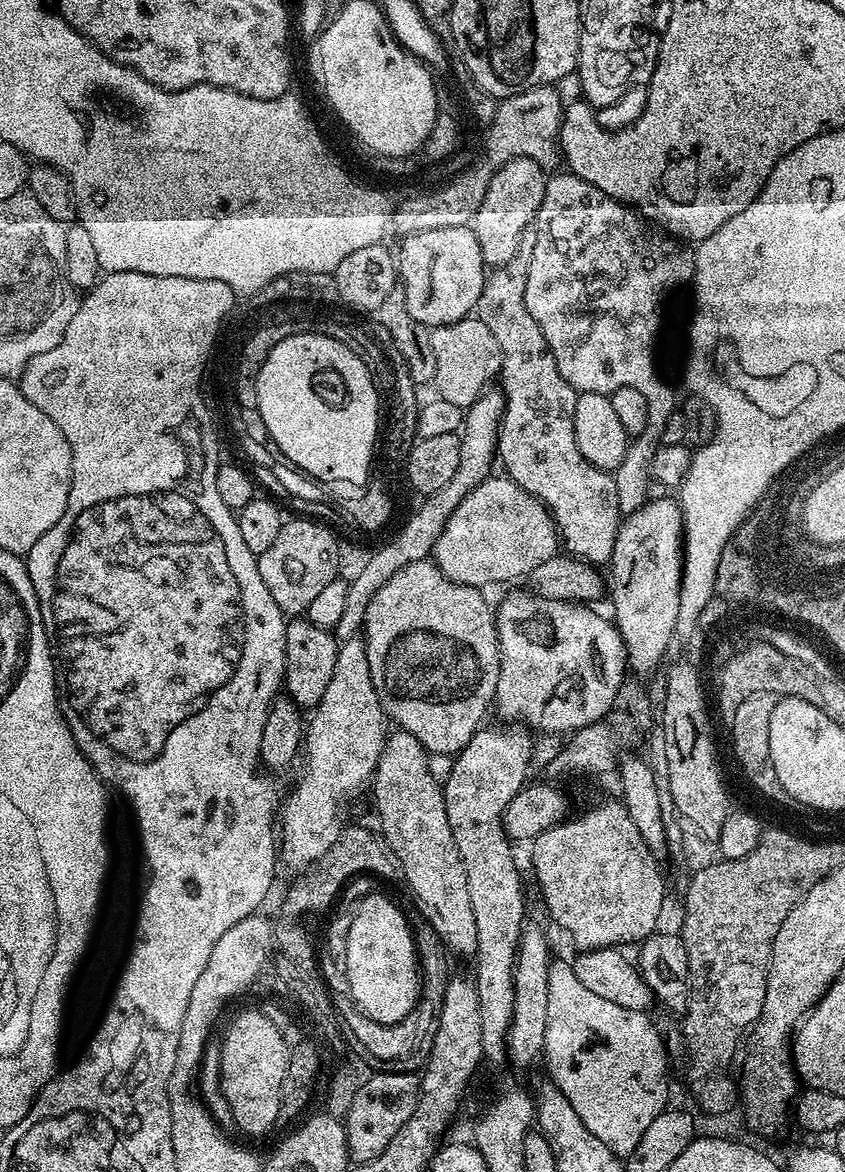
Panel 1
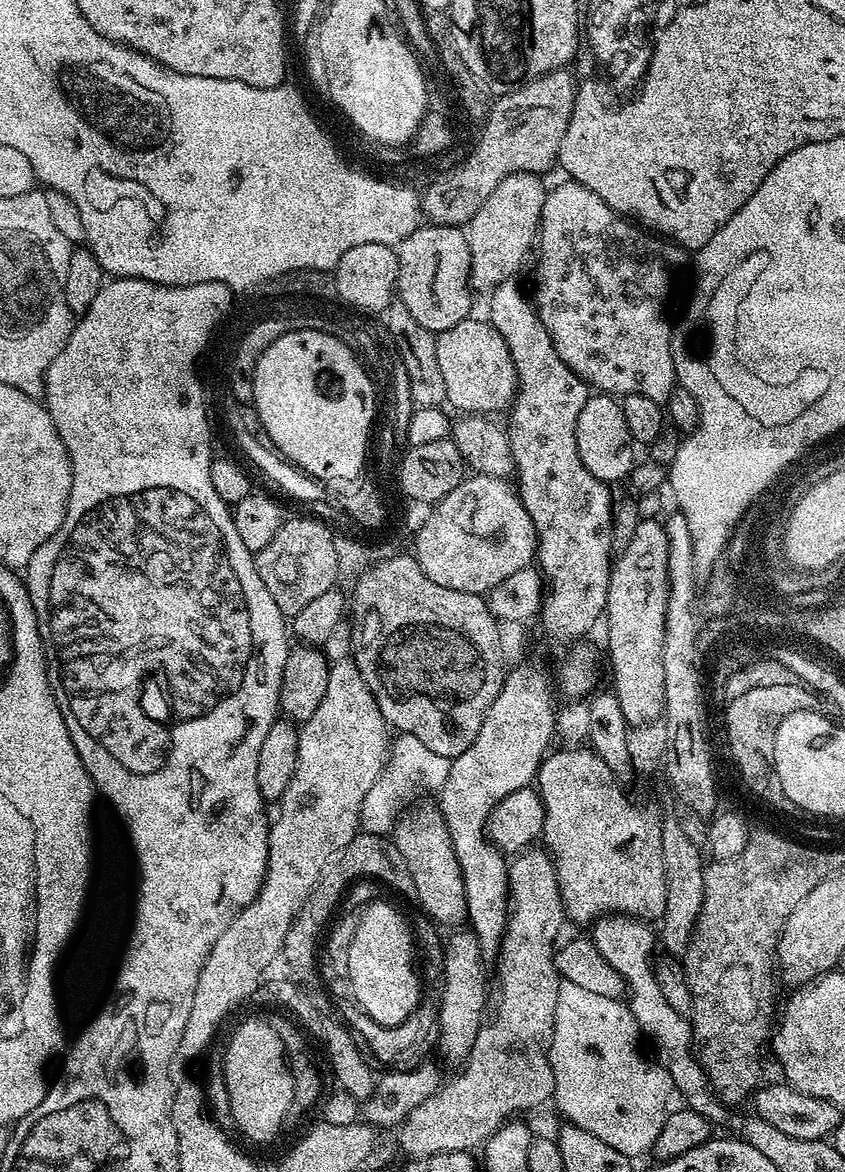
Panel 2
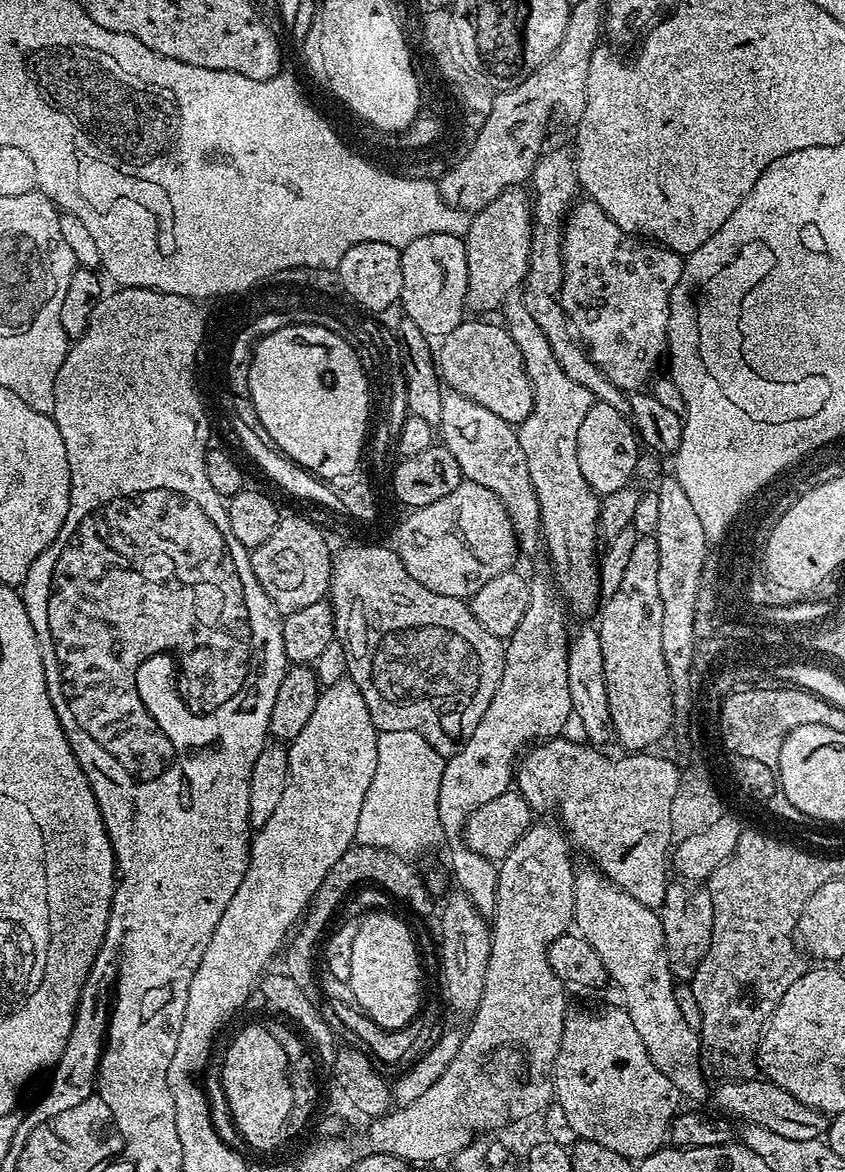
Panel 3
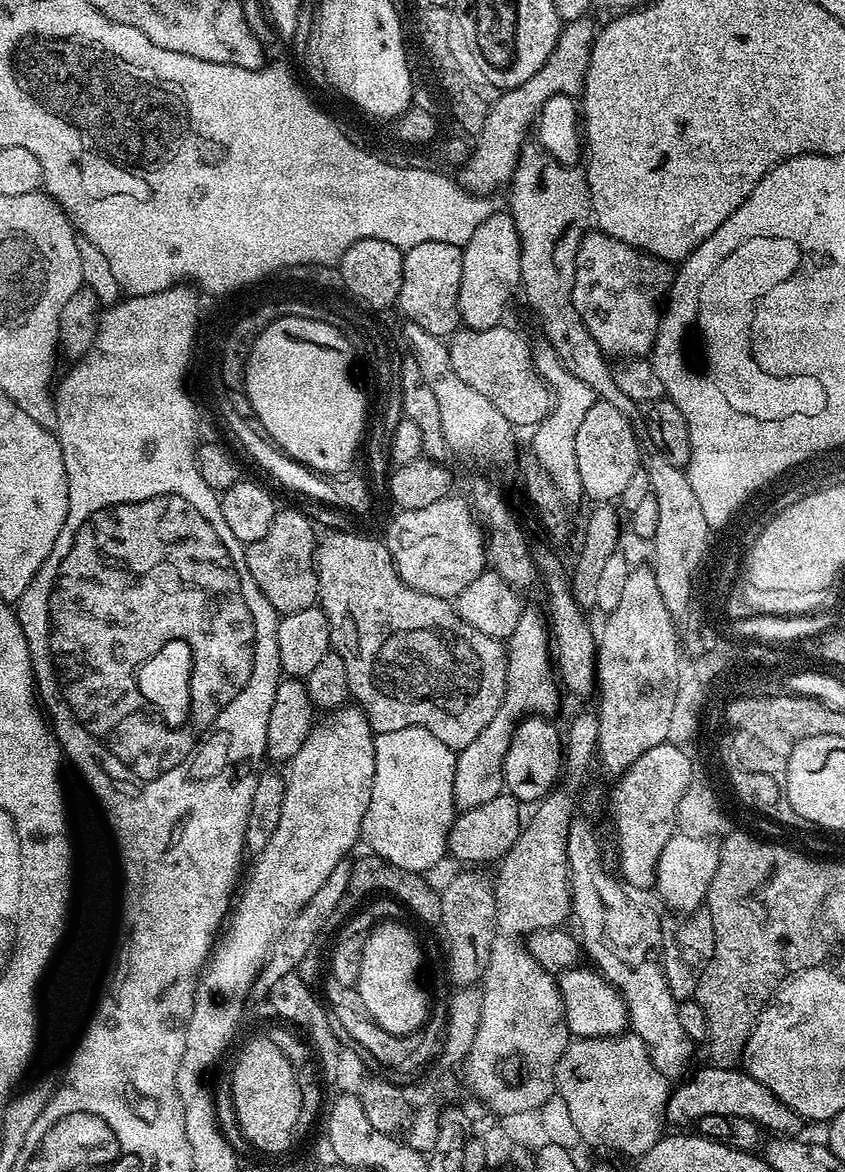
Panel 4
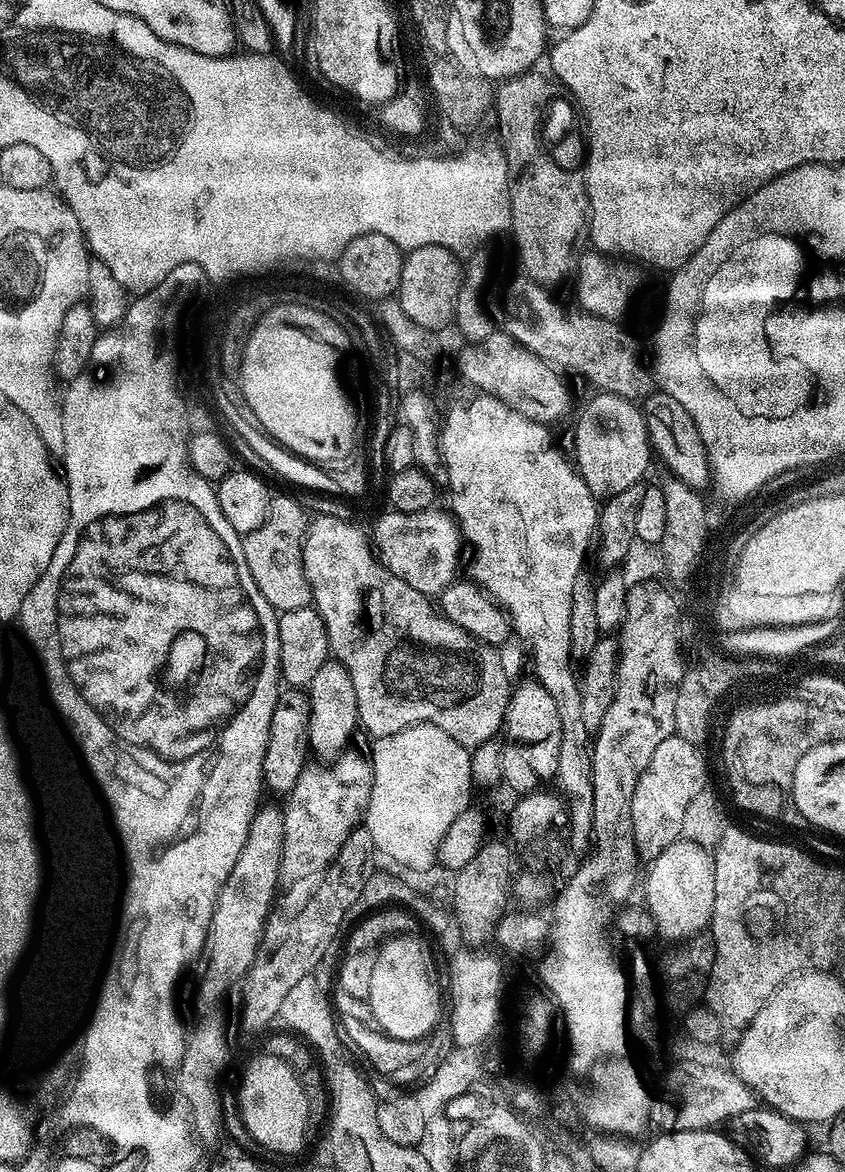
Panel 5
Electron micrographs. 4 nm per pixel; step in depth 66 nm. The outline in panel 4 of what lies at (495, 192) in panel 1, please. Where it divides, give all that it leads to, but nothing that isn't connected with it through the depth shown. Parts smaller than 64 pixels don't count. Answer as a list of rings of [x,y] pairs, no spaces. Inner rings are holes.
[[[493,211],[490,218],[486,218],[470,234],[470,238],[462,245],[464,257],[462,258],[462,282],[458,286],[458,310],[460,323],[464,328],[474,330],[490,330],[501,327],[504,316],[504,307],[512,296],[512,291],[517,291],[520,283],[520,239],[518,230],[512,221],[511,211]]]

